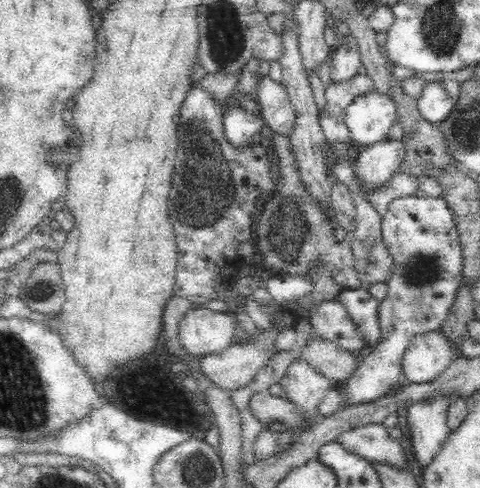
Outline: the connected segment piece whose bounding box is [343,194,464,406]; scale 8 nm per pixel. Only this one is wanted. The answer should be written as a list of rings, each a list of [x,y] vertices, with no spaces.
[[[412,194],[393,200],[389,204],[387,213],[381,217],[381,239],[389,254],[391,265],[385,280],[387,293],[378,305],[380,338],[369,353],[360,357],[358,368],[346,380],[343,395],[348,406],[360,402],[372,402],[380,396],[392,394],[399,387],[396,377],[401,370],[400,364],[404,352],[415,337],[437,332],[446,323],[463,282],[464,255],[462,255],[461,234],[458,232],[457,214],[454,213],[448,199],[442,196],[416,197]]]

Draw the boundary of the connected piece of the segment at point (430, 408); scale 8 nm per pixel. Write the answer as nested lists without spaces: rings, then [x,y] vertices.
[[[456,397],[418,402],[406,411],[405,440],[410,444],[414,464],[428,467],[448,438],[448,404]]]

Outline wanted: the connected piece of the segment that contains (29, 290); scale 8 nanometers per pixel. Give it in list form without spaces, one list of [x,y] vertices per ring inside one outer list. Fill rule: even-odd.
[[[57,263],[37,264],[22,286],[18,298],[41,316],[54,317],[65,299],[61,270]],[[42,302],[42,304],[38,304]]]

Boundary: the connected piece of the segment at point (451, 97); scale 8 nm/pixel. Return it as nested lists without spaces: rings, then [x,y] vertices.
[[[447,78],[426,81],[426,88],[420,100],[417,100],[422,117],[436,126],[444,123],[460,100],[460,84]]]

